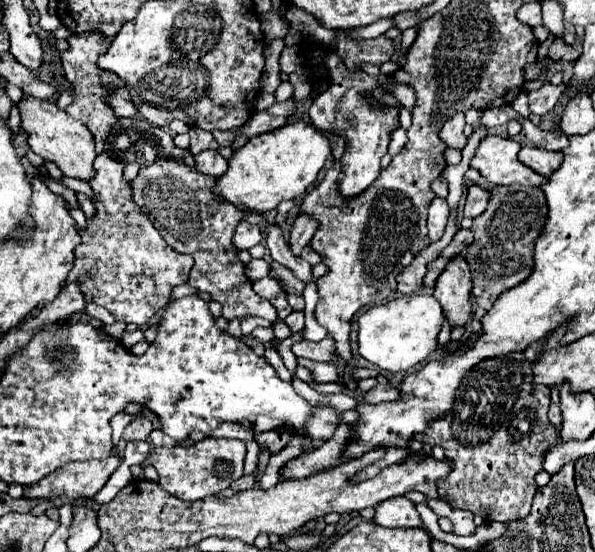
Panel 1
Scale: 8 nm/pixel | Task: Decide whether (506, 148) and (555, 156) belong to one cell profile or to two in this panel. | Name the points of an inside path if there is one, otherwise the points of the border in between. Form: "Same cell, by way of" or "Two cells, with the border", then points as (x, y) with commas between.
Two cells, with the border (523, 144), (518, 152), (517, 159), (523, 165), (529, 167), (530, 170), (546, 178)

